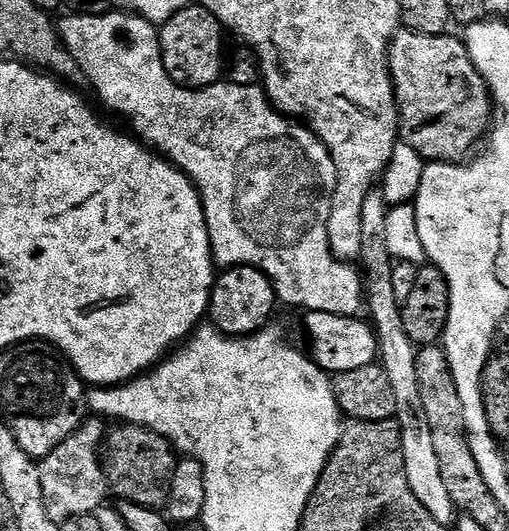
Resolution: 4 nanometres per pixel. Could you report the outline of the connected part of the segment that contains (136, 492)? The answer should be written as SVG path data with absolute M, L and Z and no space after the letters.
M119 424L105 438L105 473L107 485L116 499L159 508L164 505L171 491L171 479L175 476L177 451L165 440L144 426Z

